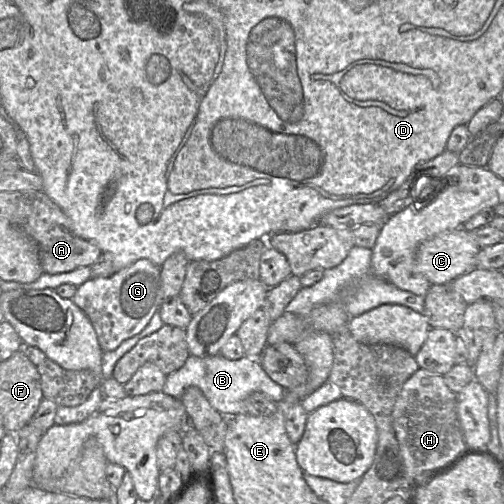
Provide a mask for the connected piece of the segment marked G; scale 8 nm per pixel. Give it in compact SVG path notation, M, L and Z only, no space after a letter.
M140 259L110 277L90 278L77 287L72 301L86 314L103 352L115 350L124 340L140 333L163 303L161 269L148 259Z

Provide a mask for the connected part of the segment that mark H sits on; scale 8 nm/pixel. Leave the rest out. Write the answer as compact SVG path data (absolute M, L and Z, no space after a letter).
M421 368L403 384L391 422L403 458L406 484L421 472L445 464L466 447L457 416L457 394L446 386L442 375Z

